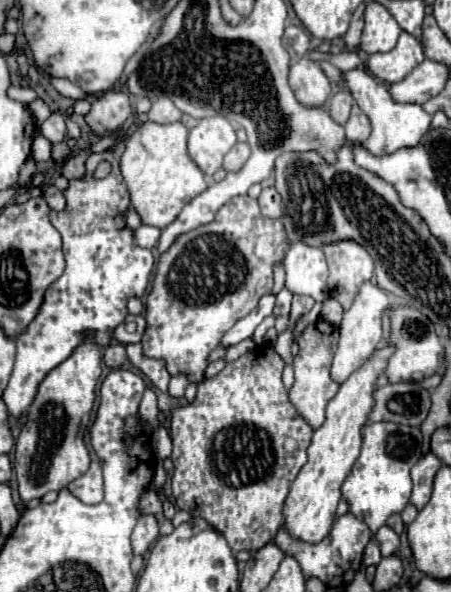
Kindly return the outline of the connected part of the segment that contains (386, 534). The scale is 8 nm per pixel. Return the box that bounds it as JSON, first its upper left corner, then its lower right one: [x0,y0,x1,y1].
[375,525,399,555]

